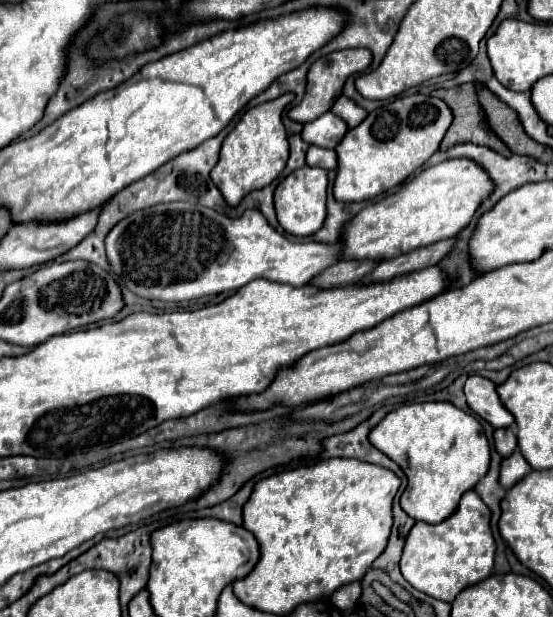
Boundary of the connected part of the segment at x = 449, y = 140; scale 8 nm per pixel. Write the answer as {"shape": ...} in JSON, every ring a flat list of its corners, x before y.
{"shape":[[465,83,453,89,435,89,431,95,441,97,453,111,453,123,441,141,439,147,441,151,459,143,475,143,475,145,485,145,497,151,499,155,511,157,507,145,489,129,483,109,477,101,473,83]]}

